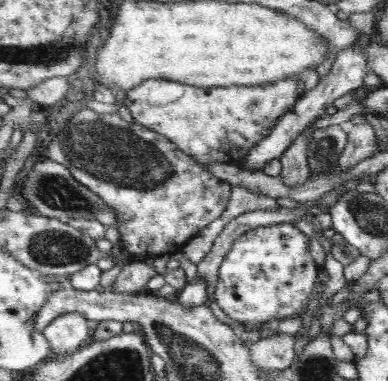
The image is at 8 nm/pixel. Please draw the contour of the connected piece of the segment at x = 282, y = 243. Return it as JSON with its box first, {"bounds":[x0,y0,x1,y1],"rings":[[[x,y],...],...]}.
{"bounds":[215,223,320,324],"rings":[[[279,223],[256,227],[240,235],[221,264],[218,283],[215,289],[215,301],[223,312],[236,322],[245,324],[264,324],[272,319],[292,319],[300,313],[306,313],[310,303],[310,293],[314,289],[320,267],[310,254],[310,237],[292,223]]]}

